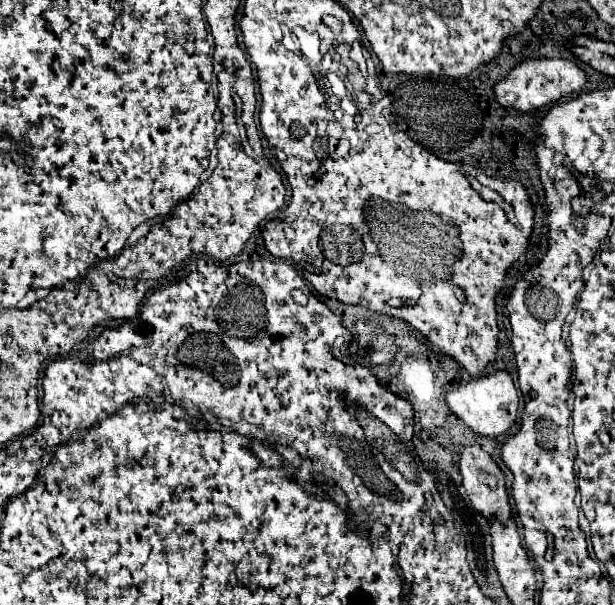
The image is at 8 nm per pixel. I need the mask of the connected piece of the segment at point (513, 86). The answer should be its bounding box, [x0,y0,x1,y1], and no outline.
[494,60,588,112]

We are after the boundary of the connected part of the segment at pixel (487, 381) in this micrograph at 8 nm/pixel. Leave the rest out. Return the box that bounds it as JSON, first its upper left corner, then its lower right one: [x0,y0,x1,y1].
[446,372,518,438]

